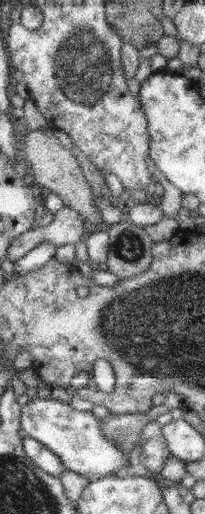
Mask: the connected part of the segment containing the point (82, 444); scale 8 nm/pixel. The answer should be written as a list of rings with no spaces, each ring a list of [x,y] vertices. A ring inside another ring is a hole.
[[[35,399],[22,406],[22,429],[27,436],[39,440],[46,448],[55,452],[66,469],[81,474],[89,480],[112,475],[129,476],[123,469],[129,467],[129,456],[125,456],[117,441],[109,440],[102,429],[102,421],[91,411],[75,410],[73,406],[54,399]]]

